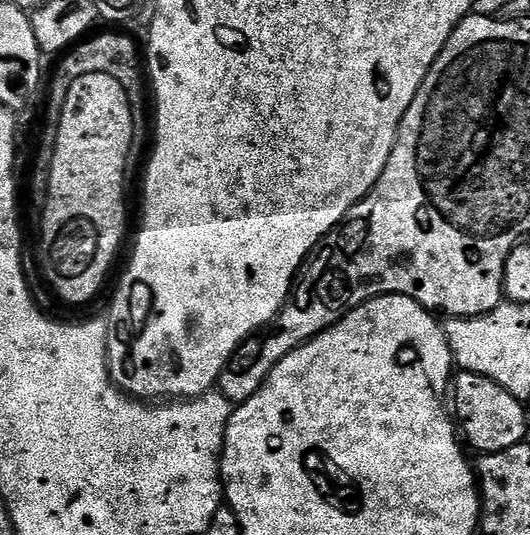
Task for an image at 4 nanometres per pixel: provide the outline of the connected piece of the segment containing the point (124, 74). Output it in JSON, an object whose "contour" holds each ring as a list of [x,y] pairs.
{"contour":[[[105,30],[109,32],[101,32],[90,35],[88,38],[76,43],[72,48],[68,49],[60,57],[61,60],[57,64],[57,69],[53,72],[53,81],[49,84],[49,101],[45,104],[45,120],[46,124],[42,126],[39,132],[40,143],[43,144],[47,140],[56,142],[57,140],[57,123],[61,117],[63,110],[63,102],[67,102],[67,90],[71,90],[71,82],[75,82],[75,78],[79,78],[83,74],[111,74],[115,78],[115,82],[119,82],[119,86],[123,86],[123,90],[127,90],[127,98],[131,102],[131,114],[133,115],[133,146],[134,149],[148,149],[151,144],[151,116],[145,113],[145,96],[147,100],[147,88],[141,85],[141,76],[143,80],[143,56],[137,53],[137,44],[129,36],[124,36],[121,30]]]}

